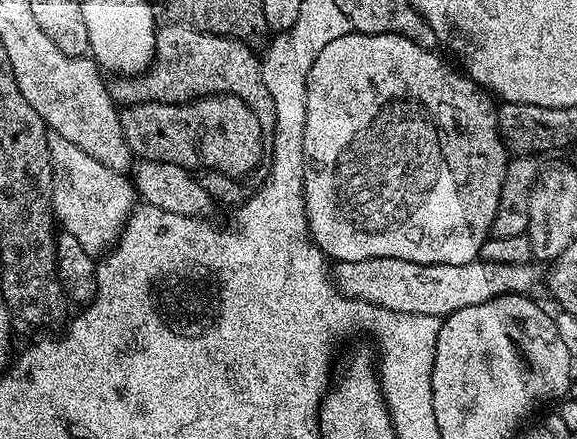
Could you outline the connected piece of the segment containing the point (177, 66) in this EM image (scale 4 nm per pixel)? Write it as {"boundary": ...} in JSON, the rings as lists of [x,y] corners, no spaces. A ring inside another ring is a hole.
{"boundary":[[[188,24],[177,26],[162,25],[157,32],[157,51],[153,53],[153,63],[141,74],[128,76],[113,76],[108,79],[109,95],[113,97],[118,107],[134,106],[140,102],[188,102],[195,98],[208,98],[211,94],[234,94],[259,120],[262,131],[272,132],[275,128],[275,104],[271,92],[267,92],[267,84],[263,84],[261,59],[255,53],[252,45],[239,38],[224,38],[218,34],[208,34],[196,30]]]}

